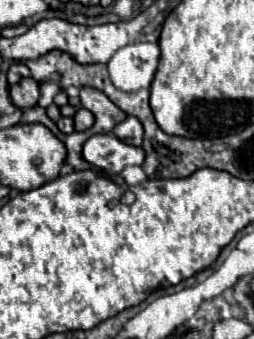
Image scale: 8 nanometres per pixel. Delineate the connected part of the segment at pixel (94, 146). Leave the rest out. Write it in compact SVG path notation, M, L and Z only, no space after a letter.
M112 132L94 134L90 140L86 140L82 156L86 162L94 164L106 174L120 174L126 166L140 166L144 162L142 146L134 148L124 140L118 140L118 136Z

